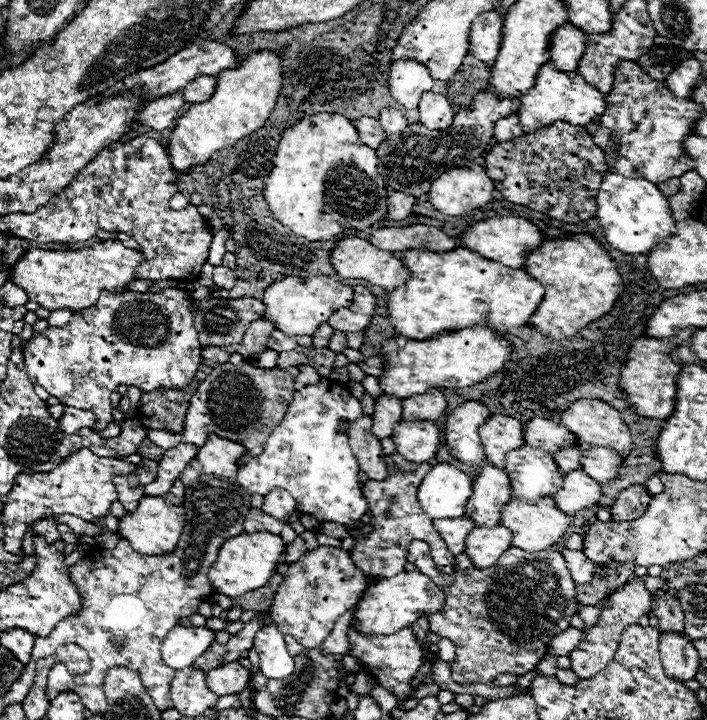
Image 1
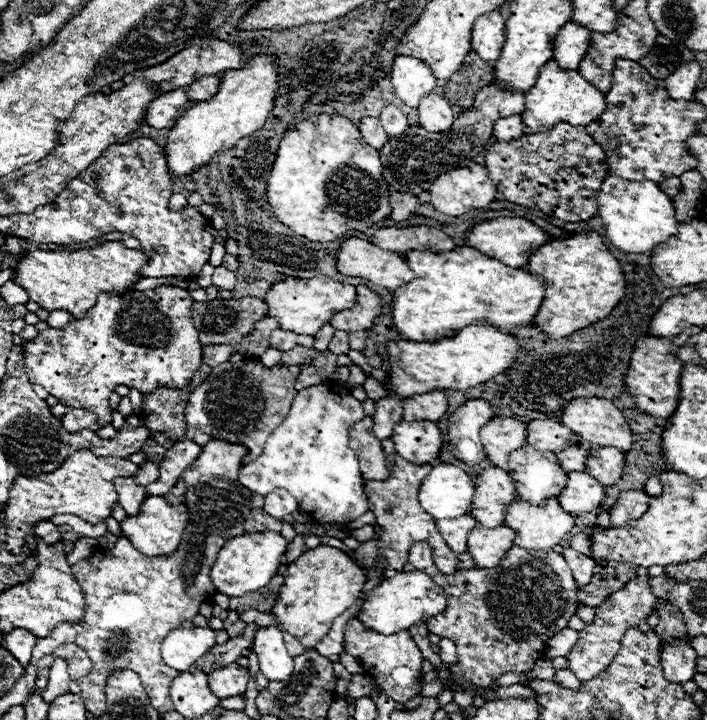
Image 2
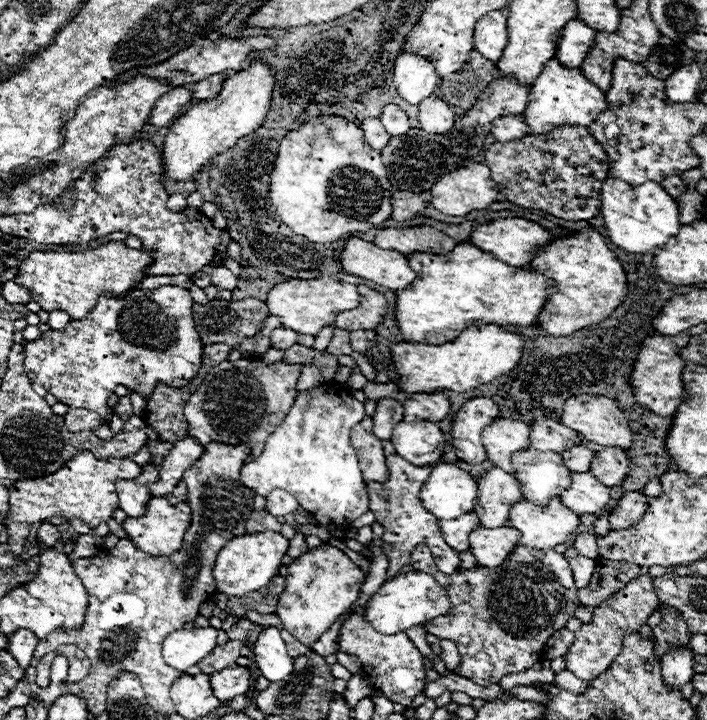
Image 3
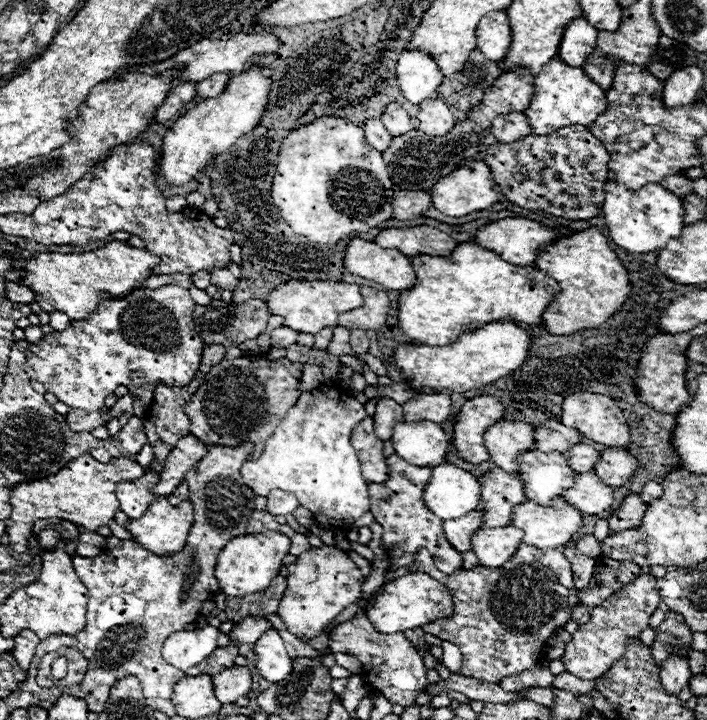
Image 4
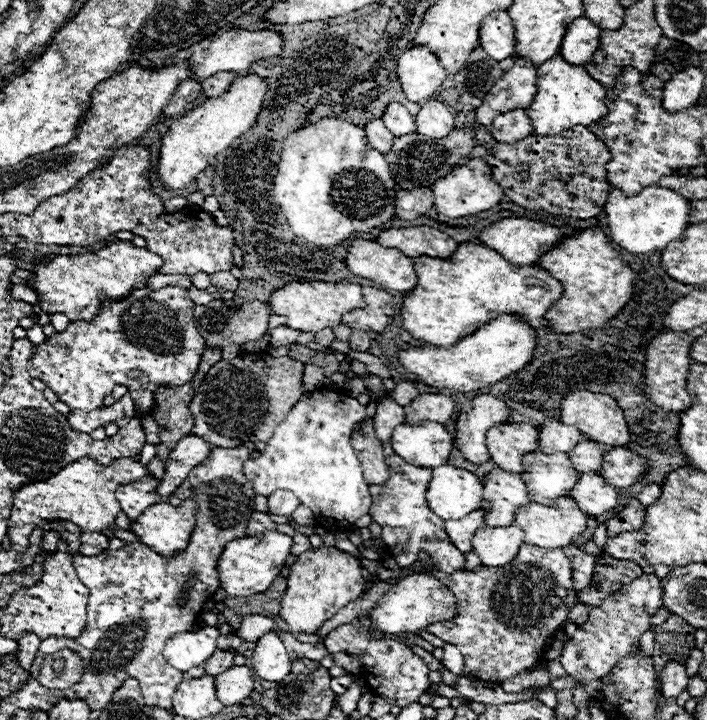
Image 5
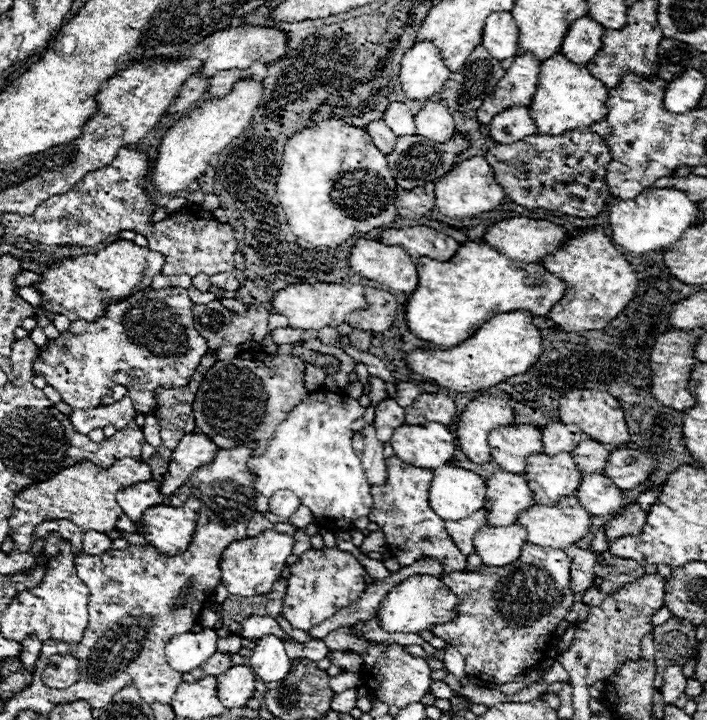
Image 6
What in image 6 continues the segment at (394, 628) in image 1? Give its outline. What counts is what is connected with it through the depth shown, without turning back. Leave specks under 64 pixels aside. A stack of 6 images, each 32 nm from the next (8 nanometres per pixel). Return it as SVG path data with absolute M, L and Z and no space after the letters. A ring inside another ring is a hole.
M418 574L406 578L402 584L398 584L398 588L390 590L386 594L386 600L382 600L376 616L386 632L420 634L422 630L430 630L436 624L452 622L458 616L458 596L450 592L450 588L442 584L440 578L430 574Z

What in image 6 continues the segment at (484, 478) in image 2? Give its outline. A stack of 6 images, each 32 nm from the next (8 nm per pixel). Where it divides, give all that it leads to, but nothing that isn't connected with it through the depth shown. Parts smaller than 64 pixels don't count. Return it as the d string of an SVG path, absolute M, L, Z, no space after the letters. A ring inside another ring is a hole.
M502 470L486 480L486 496L490 526L512 526L522 510L536 504L528 482L522 476Z

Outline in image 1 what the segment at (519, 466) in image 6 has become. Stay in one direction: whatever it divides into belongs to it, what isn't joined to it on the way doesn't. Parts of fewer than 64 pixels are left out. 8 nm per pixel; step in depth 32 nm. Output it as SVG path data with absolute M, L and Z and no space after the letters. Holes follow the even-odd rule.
M492 414L480 430L480 440L486 458L494 466L506 468L506 454L524 444L524 424L510 416Z

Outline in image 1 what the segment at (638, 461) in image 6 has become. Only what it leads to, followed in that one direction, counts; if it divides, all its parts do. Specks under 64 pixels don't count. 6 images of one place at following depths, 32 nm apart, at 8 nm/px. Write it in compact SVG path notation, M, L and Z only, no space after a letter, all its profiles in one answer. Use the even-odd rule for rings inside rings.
M588 448L582 450L582 470L592 476L598 482L612 482L618 476L618 470L622 468L622 456L612 448Z

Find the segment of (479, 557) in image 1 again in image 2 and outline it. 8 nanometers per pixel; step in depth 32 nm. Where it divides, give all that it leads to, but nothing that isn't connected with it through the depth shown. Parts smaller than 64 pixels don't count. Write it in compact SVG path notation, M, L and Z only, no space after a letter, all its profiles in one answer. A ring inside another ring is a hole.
M478 526L468 536L468 552L472 554L478 568L494 568L500 564L504 554L514 546L516 532L508 526L482 528Z

